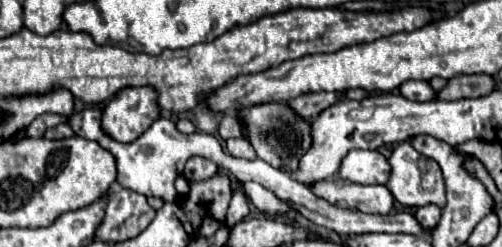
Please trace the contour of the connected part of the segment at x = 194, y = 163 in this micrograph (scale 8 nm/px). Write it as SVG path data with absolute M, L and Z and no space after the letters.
M195 156L195 158L189 158L187 164L185 164L185 170L183 170L183 178L187 178L189 182L201 182L201 180L209 180L219 168L201 158L201 156Z

